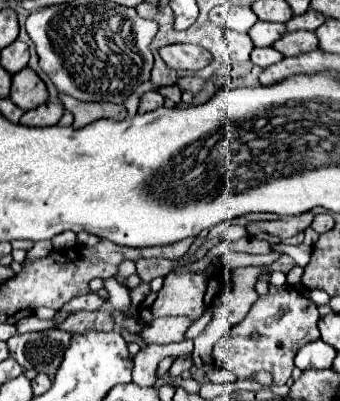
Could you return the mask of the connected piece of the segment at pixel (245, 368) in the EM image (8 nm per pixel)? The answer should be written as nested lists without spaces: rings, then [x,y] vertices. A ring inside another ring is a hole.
[[[270,286],[268,294],[258,296],[246,318],[216,342],[214,358],[222,368],[234,372],[238,380],[250,380],[256,372],[268,370],[274,376],[274,384],[286,384],[294,370],[296,350],[320,338],[318,320],[316,304],[304,298],[294,286]],[[252,334],[256,334],[256,338],[252,338]]]

